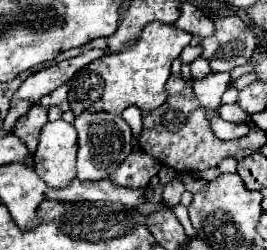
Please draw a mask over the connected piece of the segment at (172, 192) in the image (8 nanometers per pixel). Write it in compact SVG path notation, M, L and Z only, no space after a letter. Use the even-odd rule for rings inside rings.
M174 178L166 188L164 188L164 194L162 194L162 200L168 208L174 208L178 202L180 202L180 196L184 192L184 184L180 178Z

